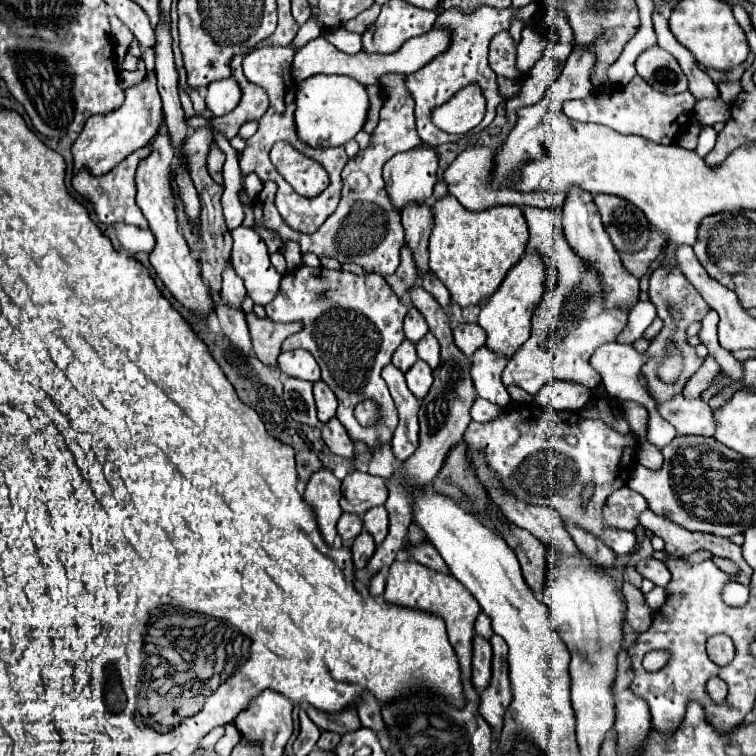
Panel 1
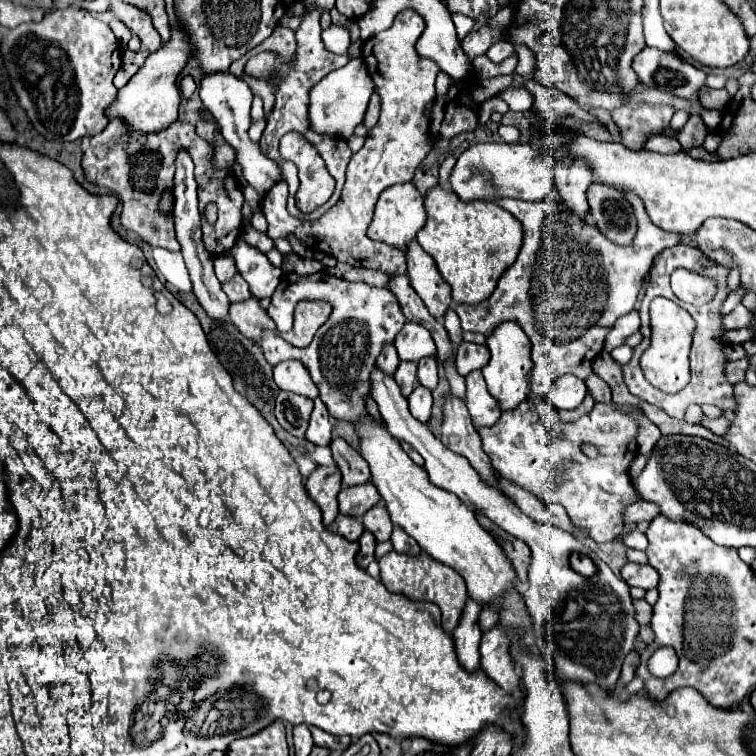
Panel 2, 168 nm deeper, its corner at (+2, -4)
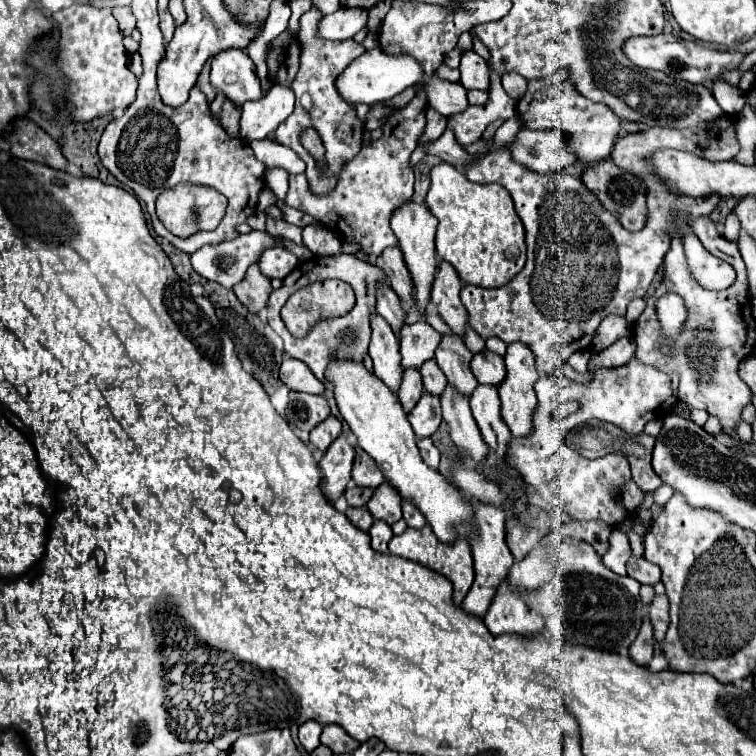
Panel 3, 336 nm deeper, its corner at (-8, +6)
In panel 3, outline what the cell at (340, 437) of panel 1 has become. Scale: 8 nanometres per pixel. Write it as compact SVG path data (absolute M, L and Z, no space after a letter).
M356 448L356 458L354 458L354 468L352 468L352 480L358 486L380 486L384 476L382 472L378 472L378 466L374 464L374 460L370 460L370 456L366 456L366 452L362 448Z

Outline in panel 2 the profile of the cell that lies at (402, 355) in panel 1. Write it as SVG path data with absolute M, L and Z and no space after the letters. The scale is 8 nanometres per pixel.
M400 362L394 380L398 382L404 398L408 398L416 386L416 364L414 362Z

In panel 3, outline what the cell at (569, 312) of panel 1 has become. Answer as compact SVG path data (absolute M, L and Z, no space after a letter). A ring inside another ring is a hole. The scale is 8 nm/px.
M724 116L722 120L708 124L706 128L702 126L694 126L694 128L684 128L684 130L676 130L676 128L646 128L642 132L636 134L628 134L624 138L620 138L612 150L612 160L620 168L626 172L632 173L636 178L640 178L646 185L646 199L648 207L648 220L646 226L640 232L628 232L624 230L618 220L602 208L600 200L590 194L590 190L582 184L582 180L578 176L572 174L556 174L556 176L534 176L534 172L530 172L528 168L522 168L520 164L514 164L514 160L510 160L510 156L506 156L506 152L494 152L490 156L486 156L486 160L482 160L482 164L474 164L474 168L466 168L466 176L472 182L494 182L504 186L516 206L518 216L524 222L526 228L526 244L528 244L528 260L526 266L518 272L518 276L514 276L512 284L506 284L502 288L496 290L486 290L486 288L478 288L478 286L464 286L460 292L462 304L468 310L468 324L482 336L498 336L508 344L508 332L510 332L510 342L522 340L526 344L530 344L534 356L536 356L536 368L540 374L544 376L554 376L556 368L574 352L584 350L584 342L586 332L582 330L582 324L600 324L602 318L606 316L626 316L626 306L630 300L634 298L642 298L654 278L659 267L663 264L663 258L670 246L672 232L680 230L685 246L685 251L689 253L689 259L686 259L692 278L706 290L726 290L734 284L736 280L736 272L730 264L726 264L724 260L712 256L706 250L700 240L696 238L696 234L690 230L686 220L694 220L700 216L710 214L718 200L714 200L714 196L710 196L710 200L690 200L685 196L676 197L672 194L664 184L658 182L658 178L652 174L650 166L646 164L646 156L650 156L654 150L660 148L676 148L676 150L686 150L692 154L698 154L702 158L708 160L732 160L738 150L740 144L736 140L736 130L734 130L734 122ZM576 340L582 340L582 346L574 346Z

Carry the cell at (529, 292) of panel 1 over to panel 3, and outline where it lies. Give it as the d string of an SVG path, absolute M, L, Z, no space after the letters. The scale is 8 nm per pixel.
M512 342L508 344L508 352L504 360L506 360L506 378L498 384L498 394L502 400L502 418L512 430L512 436L528 436L528 432L532 430L532 412L536 408L534 382L540 378L536 370L534 352L522 342Z

